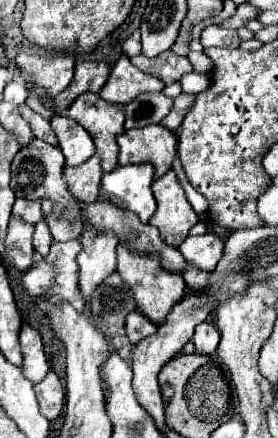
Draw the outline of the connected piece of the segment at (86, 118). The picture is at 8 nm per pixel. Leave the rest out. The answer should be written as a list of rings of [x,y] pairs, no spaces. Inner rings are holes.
[[[34,85],[34,91],[38,93],[38,97],[40,97],[40,101],[42,101],[44,107],[52,109],[52,111],[58,113],[58,115],[72,117],[74,121],[78,121],[78,123],[90,133],[90,137],[94,139],[94,145],[96,145],[96,153],[98,153],[100,159],[102,159],[102,169],[104,169],[104,173],[110,173],[110,171],[116,169],[116,165],[118,165],[118,143],[116,143],[116,137],[124,133],[124,119],[126,119],[126,117],[124,117],[124,109],[122,109],[120,105],[108,103],[108,101],[100,99],[96,93],[84,93],[82,97],[74,99],[68,107],[58,107],[58,105],[54,103],[54,99],[48,95],[46,89],[40,89],[38,85]]]

